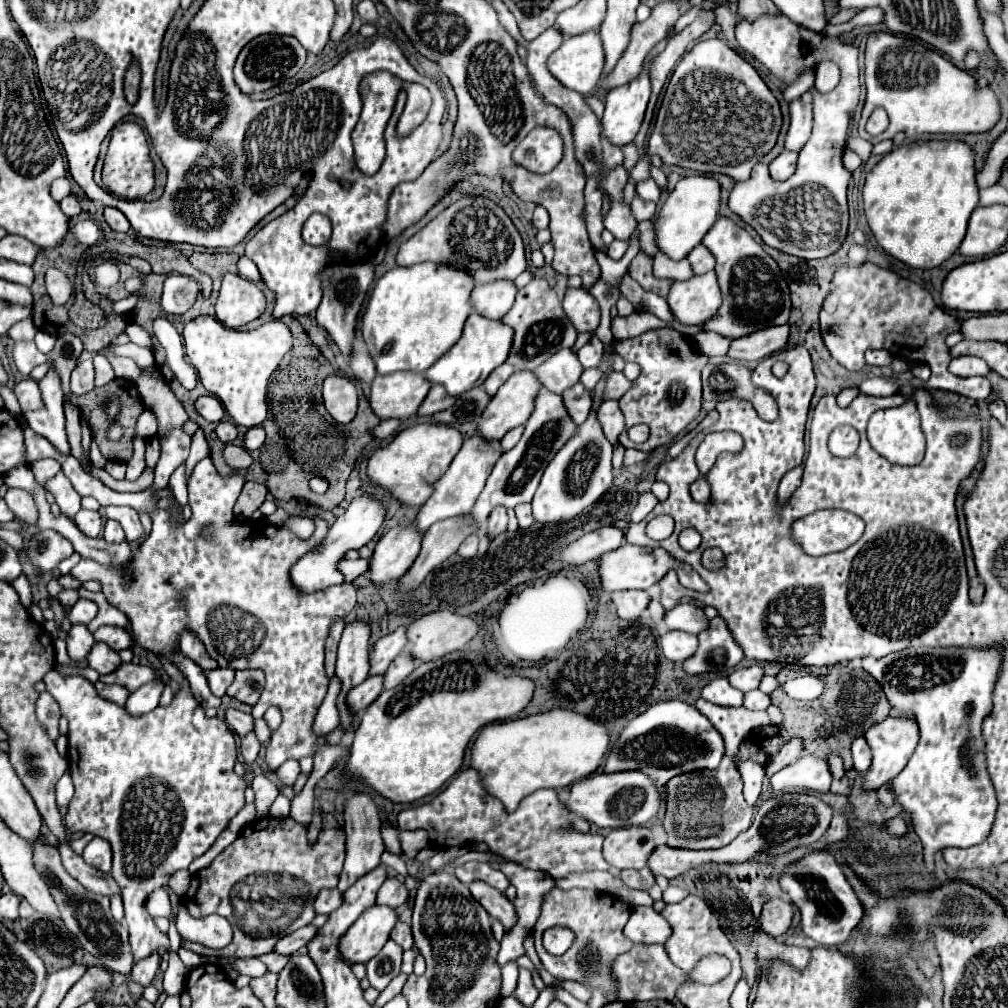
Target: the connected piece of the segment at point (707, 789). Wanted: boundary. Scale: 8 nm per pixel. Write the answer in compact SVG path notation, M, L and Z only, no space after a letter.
M729 756L715 770L697 770L675 776L665 784L665 818L667 844L673 848L705 850L727 846L739 832L747 830L753 820L753 808L743 798L743 782L737 766Z

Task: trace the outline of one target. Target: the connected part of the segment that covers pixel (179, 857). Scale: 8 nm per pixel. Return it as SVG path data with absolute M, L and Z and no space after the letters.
M55 668L51 672L45 674L43 678L45 682L45 688L47 692L57 700L59 708L61 708L61 714L69 720L69 734L67 734L67 740L69 740L69 748L67 748L67 762L69 762L69 772L71 772L71 778L73 778L73 784L75 784L75 796L73 800L69 802L69 812L65 816L65 826L71 834L75 832L91 832L93 836L101 836L105 840L111 842L111 848L113 848L113 868L111 868L111 876L117 880L119 888L121 888L121 896L123 896L123 906L125 906L125 922L127 922L127 928L129 928L129 944L131 944L131 952L133 952L133 962L139 962L143 960L145 956L151 956L155 950L159 948L167 948L169 950L169 938L167 934L159 932L159 928L155 926L153 918L147 914L145 910L145 900L147 896L161 888L163 884L169 882L169 876L175 872L175 870L181 870L181 868L187 868L197 856L205 854L213 842L217 840L217 836L227 828L227 824L231 822L231 818L243 808L245 804L245 798L243 798L243 792L247 788L245 780L239 778L235 772L233 772L233 766L235 766L235 760L237 760L237 744L235 744L235 736L233 732L227 728L227 724L221 720L221 718L207 718L205 716L205 710L197 704L195 708L195 698L191 694L191 690L185 690L181 688L179 692L175 692L175 698L169 706L157 706L153 712L145 714L145 716L129 716L125 712L123 706L115 706L113 702L101 698L95 690L95 686L83 678L83 676L61 676Z

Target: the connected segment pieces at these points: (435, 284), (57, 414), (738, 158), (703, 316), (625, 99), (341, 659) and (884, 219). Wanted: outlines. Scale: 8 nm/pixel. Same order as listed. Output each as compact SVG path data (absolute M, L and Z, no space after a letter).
M415 264L409 268L395 266L383 274L367 300L361 316L361 334L375 362L377 374L399 370L423 374L431 368L459 338L463 324L471 314L469 294L475 288L469 272L445 264Z
M49 368L49 372L39 380L39 388L43 392L45 408L35 412L25 412L27 424L43 438L47 438L61 454L71 454L67 434L65 434L65 414L63 414L63 392L61 380Z
M723 40L697 42L683 56L677 70L671 76L653 132L649 136L647 156L637 162L637 166L631 170L631 176L637 182L649 178L649 156L657 154L665 164L691 168L701 174L725 174L735 182L743 182L749 178L751 168L775 146L781 124L783 124L783 114L777 98L749 62L745 62Z
M715 272L673 282L667 294L667 304L679 324L695 326L707 322L721 306L721 290Z
M647 64L637 80L631 84L613 88L607 98L605 98L605 112L601 118L601 136L607 138L613 146L627 146L633 142L637 136L645 108L649 102L651 94L651 84L649 84L649 74L647 74Z
M355 620L345 626L345 632L339 642L337 676L343 682L343 690L339 694L337 706L343 728L349 728L353 720L353 714L345 704L345 694L369 676L369 638L371 638L371 626L363 620Z
M931 140L885 154L865 178L863 204L877 244L913 268L937 268L959 248L967 220L977 208L975 152L965 142Z

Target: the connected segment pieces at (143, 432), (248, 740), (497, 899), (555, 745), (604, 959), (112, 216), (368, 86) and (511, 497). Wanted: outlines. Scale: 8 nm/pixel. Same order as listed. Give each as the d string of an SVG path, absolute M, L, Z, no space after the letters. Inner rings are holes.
M143 410L143 414L137 418L137 428L135 428L135 434L143 440L151 440L155 438L157 434L157 418L153 412L149 410Z
M249 732L249 736L241 738L241 756L245 758L247 764L251 764L257 758L259 748L261 748L261 742L257 740L255 732Z
M473 882L469 884L469 890L473 898L489 912L489 916L497 918L503 924L505 932L509 932L513 924L517 924L517 912L513 908L513 902L503 892L497 892L485 882Z
M555 708L519 720L487 724L471 746L469 766L479 772L489 794L501 800L505 812L513 812L525 796L539 788L565 788L587 778L599 768L607 750L609 734L601 724L583 714Z
M553 888L553 892L545 894L545 900L541 904L541 916L533 928L535 950L539 954L539 960L543 962L543 968L555 978L587 982L593 988L601 988L605 994L615 992L615 980L611 976L613 960L615 956L633 948L633 942L627 936L623 936L623 928L629 920L629 914L631 914L631 908L613 896L587 894L585 890L579 890L579 888L573 888L573 890ZM555 924L567 926L577 934L575 944L563 956L547 954L547 950L541 944L543 932Z
M105 208L105 222L111 226L111 230L115 232L129 232L129 220L115 208Z
M376 71L367 74L363 80L361 80L361 86L359 86L359 94L361 94L361 100L363 100L363 112L361 112L361 118L351 134L351 140L353 140L353 150L355 150L355 166L371 176L375 174L382 165L382 162L386 155L384 130L387 126L387 120L391 118L393 114L393 108L395 108L395 100L399 90L403 86L403 81L387 71ZM369 156L375 156L371 162L369 162Z
M539 388L539 394L535 398L535 410L525 424L525 432L523 432L521 440L517 442L517 446L513 450L505 452L497 460L491 476L487 478L483 492L479 494L479 498L471 510L473 522L481 526L495 506L515 508L517 504L531 502L531 498L539 486L539 480L543 476L545 466L553 460L553 456L559 452L559 448L573 436L575 428L577 426L571 420L571 416L567 414L561 396L549 392L547 388Z

